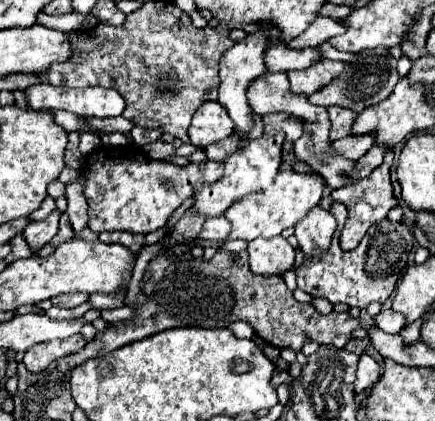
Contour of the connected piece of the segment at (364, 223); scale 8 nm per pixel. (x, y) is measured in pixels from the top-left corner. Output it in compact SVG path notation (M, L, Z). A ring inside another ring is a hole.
M387 150L387 156L383 158L383 164L379 168L375 168L367 178L355 182L355 184L347 184L347 186L341 186L339 190L333 190L331 192L331 198L335 202L341 202L347 206L347 212L349 212L349 218L341 230L341 236L339 236L339 244L343 250L353 250L361 238L365 236L365 232L369 230L371 224L377 224L379 220L387 218L387 212L397 206L397 198L393 196L393 188L391 188L391 180L389 180L389 168L393 164L393 152Z

